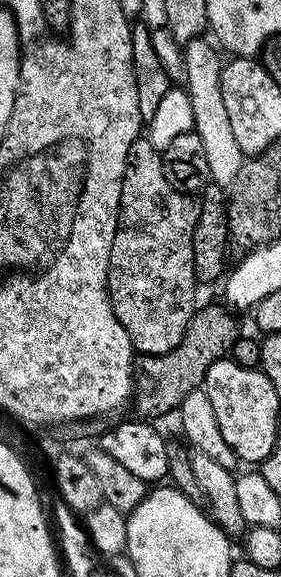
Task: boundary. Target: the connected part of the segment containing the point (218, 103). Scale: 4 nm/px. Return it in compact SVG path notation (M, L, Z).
M204 36L195 38L183 47L186 64L183 83L190 96L190 108L194 112L192 121L194 133L202 140L202 148L206 148L206 161L210 163L210 179L215 185L227 188L238 176L238 168L242 168L246 156L238 148L238 140L234 140L234 132L230 132L230 120L222 100L221 51L206 39L207 37Z

